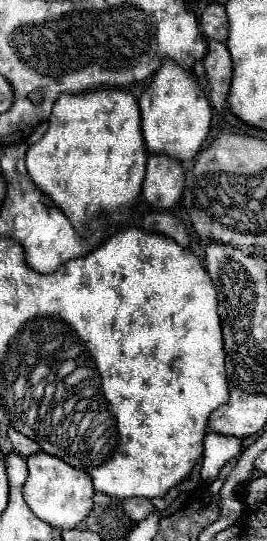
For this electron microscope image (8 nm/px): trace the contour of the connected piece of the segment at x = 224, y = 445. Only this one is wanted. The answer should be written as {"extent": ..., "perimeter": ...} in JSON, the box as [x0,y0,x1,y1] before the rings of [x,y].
{"extent":[200,432,242,484],"perimeter":[[[208,432],[204,440],[204,462],[200,470],[200,478],[206,484],[218,480],[220,470],[230,462],[236,460],[242,452],[242,440],[236,436],[222,436],[216,432]]]}

